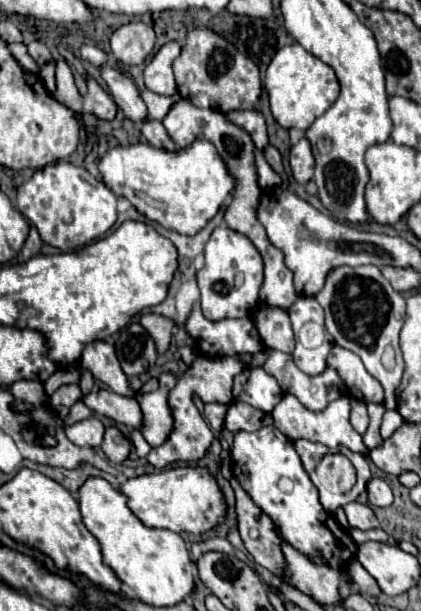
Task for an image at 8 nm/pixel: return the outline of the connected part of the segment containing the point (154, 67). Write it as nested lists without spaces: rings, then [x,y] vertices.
[[[167,42],[159,48],[159,52],[153,56],[153,60],[145,66],[145,86],[163,96],[173,96],[177,94],[177,84],[173,78],[171,62],[179,56],[181,46],[177,42]]]

